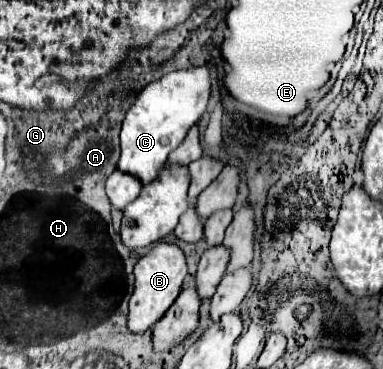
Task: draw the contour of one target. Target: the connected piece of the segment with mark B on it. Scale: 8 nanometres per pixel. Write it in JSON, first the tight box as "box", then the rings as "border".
{"box":[128,243,188,333],"border":[[[170,243],[154,245],[154,249],[136,263],[134,267],[136,281],[134,281],[134,293],[130,297],[130,313],[128,313],[128,329],[132,333],[144,333],[164,317],[164,313],[176,301],[186,273],[188,271],[186,271],[186,259],[182,249]]]}

